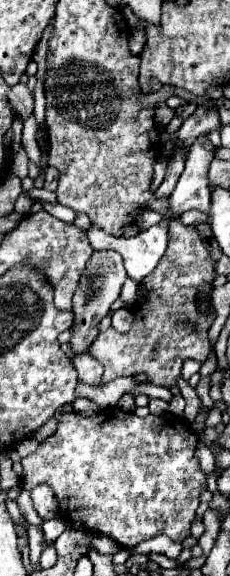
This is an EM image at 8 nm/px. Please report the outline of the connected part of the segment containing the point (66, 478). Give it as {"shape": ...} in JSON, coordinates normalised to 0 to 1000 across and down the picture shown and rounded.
{"shape":[[[457,708],[404,722],[291,715],[265,722],[239,753],[91,799],[91,844],[135,851],[170,840],[204,840],[257,872],[265,903],[291,910],[352,910],[396,927],[474,931],[526,951],[570,951],[596,941],[691,927],[717,927],[743,938],[804,938],[830,927],[865,858],[891,851],[900,837],[865,813],[865,799],[848,795],[865,760],[804,760],[796,747],[770,747],[761,740],[752,726],[674,719],[604,726],[587,715],[543,715],[526,708]]]}

